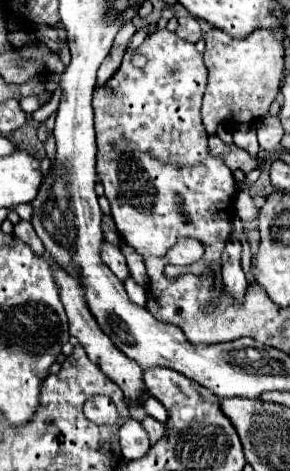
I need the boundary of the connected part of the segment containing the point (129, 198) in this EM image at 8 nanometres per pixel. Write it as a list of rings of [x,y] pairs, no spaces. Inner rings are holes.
[[[166,28],[154,30],[146,36],[142,46],[138,46],[138,52],[148,60],[144,68],[132,66],[130,58],[134,52],[136,50],[128,48],[128,58],[122,60],[120,74],[114,74],[112,80],[108,80],[104,86],[98,86],[100,96],[94,96],[98,176],[104,184],[112,218],[120,236],[140,256],[164,256],[178,242],[178,238],[196,238],[202,242],[206,250],[202,260],[194,266],[166,266],[164,274],[168,278],[176,278],[186,272],[214,276],[208,264],[220,262],[224,244],[230,238],[234,214],[232,200],[238,190],[230,168],[218,156],[208,152],[208,134],[200,118],[208,70],[204,66],[202,54],[194,48],[194,44],[178,38]],[[122,152],[132,158],[122,158]]]

